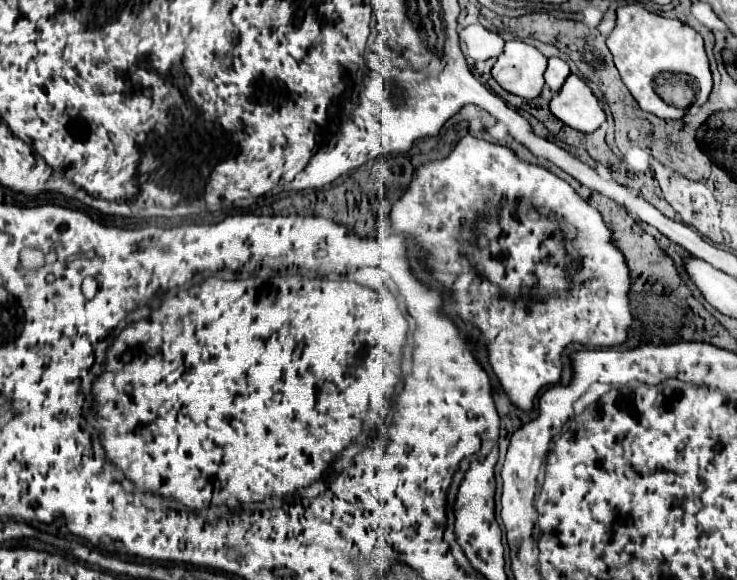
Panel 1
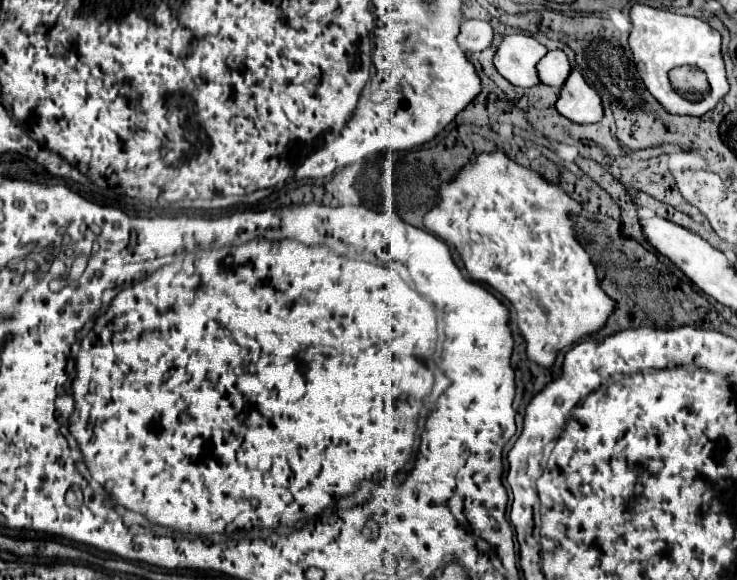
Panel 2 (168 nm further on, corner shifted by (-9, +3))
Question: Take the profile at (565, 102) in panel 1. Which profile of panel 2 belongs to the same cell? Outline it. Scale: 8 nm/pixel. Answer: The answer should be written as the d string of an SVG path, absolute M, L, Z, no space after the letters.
M571 71L567 77L557 99L557 111L579 125L599 123L605 115L599 95L585 83L579 71Z

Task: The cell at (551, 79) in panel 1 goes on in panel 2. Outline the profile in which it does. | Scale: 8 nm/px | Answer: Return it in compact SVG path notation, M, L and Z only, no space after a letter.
M549 51L539 61L537 69L539 69L539 79L545 85L553 85L553 87L563 87L563 83L567 81L567 75L571 73L569 59L563 51Z

